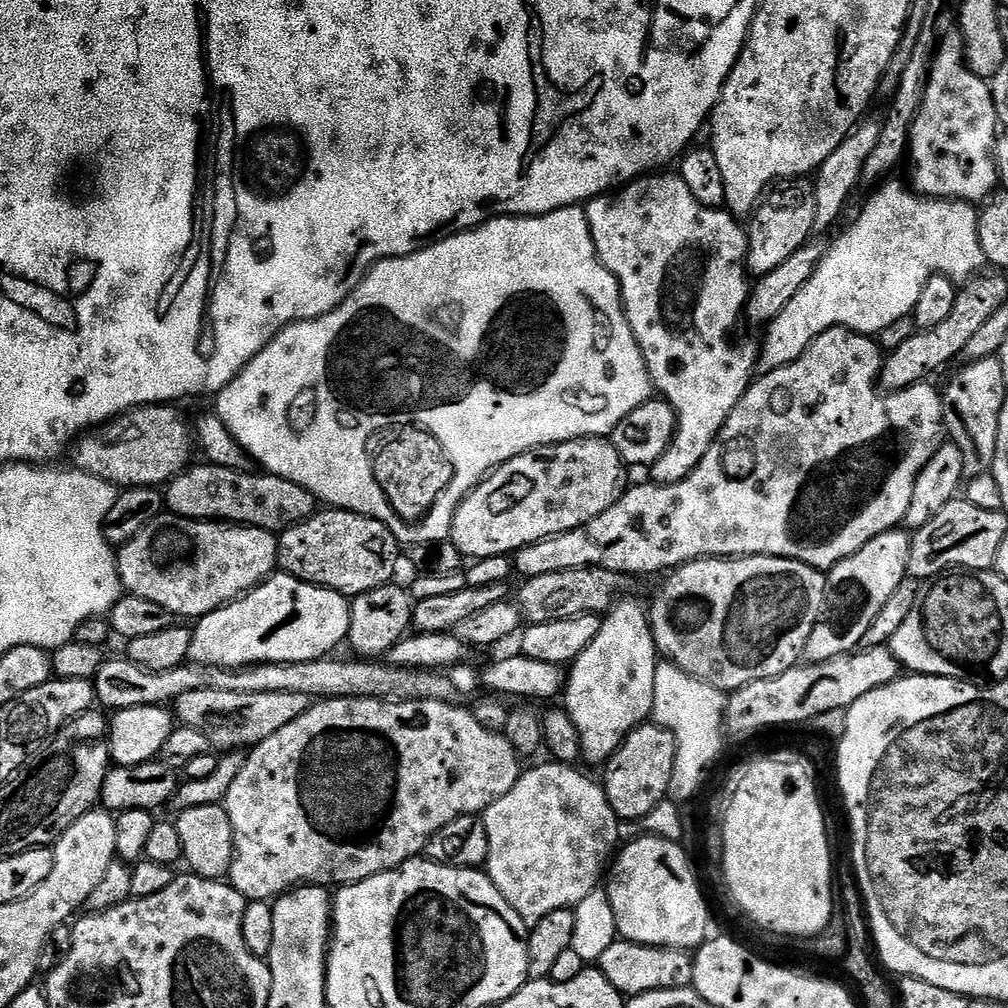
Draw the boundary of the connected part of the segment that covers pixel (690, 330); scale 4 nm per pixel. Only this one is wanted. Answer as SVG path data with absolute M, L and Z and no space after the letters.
M664 174L641 176L611 194L587 201L586 211L596 254L606 266L606 270L610 270L610 274L614 274L614 278L620 284L620 297L624 299L624 313L630 322L630 330L634 330L634 338L642 350L642 358L646 362L646 370L652 379L652 387L663 399L667 400L670 407L676 412L676 433L666 454L662 454L662 458L658 458L658 462L652 464L650 480L653 484L677 484L696 469L698 462L702 462L702 458L706 458L706 450L710 450L710 446L714 446L714 442L720 437L724 423L730 418L734 406L738 406L738 402L744 397L748 387L752 385L760 363L760 344L752 340L744 340L741 344L735 344L732 341L732 331L735 330L736 323L745 315L750 295L750 273L746 267L748 233L745 225L724 208L702 206L702 202L698 202L694 198L694 194L690 194L686 182L678 174L660 175Z

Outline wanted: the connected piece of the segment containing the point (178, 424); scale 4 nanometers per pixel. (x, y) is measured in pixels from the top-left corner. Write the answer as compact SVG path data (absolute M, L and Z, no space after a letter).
M167 404L133 408L85 432L70 448L75 471L88 472L94 478L115 484L120 490L167 485L168 481L179 476L193 463L194 432L189 421L187 424L183 414L176 408L179 407Z

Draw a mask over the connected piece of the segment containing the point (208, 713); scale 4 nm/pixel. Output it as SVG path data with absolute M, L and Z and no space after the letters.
M203 688L190 690L178 697L174 701L174 716L183 727L202 730L213 749L220 748L221 753L226 753L255 748L257 744L270 738L270 734L278 734L282 726L290 726L294 718L302 718L302 714L306 714L306 710L312 707L313 703L313 697L306 694L289 694L286 690L274 690L274 694L238 694L234 690Z

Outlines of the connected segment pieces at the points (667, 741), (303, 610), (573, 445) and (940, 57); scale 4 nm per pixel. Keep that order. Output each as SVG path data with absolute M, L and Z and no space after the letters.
M645 722L633 730L622 746L603 765L602 787L617 820L646 818L668 795L676 765L676 739L670 730L655 722Z
M273 574L269 576L263 584L260 584L258 587L252 589L252 591L248 592L245 596L240 597L239 600L234 600L231 604L227 604L225 608L219 608L210 614L199 617L194 624L188 659L193 664L205 664L211 668L246 668L254 664L293 664L294 662L323 660L331 657L333 653L335 653L332 651L334 651L339 644L343 645L345 641L347 641L348 631L350 630L350 610L348 609L349 603L349 597L343 596L341 592L335 592L329 588L319 588L313 584L302 582L293 576Z
M583 436L523 452L521 456L510 458L510 462L500 465L496 471L489 472L483 482L461 502L452 523L452 544L458 546L465 558L475 562L491 556L515 554L534 542L574 530L598 518L598 514L606 514L614 502L624 497L630 484L627 471L629 469L611 439L603 436Z
M952 30L945 40L943 37L939 41L926 94L922 98L922 106L914 118L908 138L906 169L908 168L908 176L912 179L912 191L925 198L937 200L967 200L973 206L987 201L1000 184L1000 171L996 168L996 128L1000 127L1000 120L994 110L992 85L968 68L968 62L964 59L964 37L959 31Z

